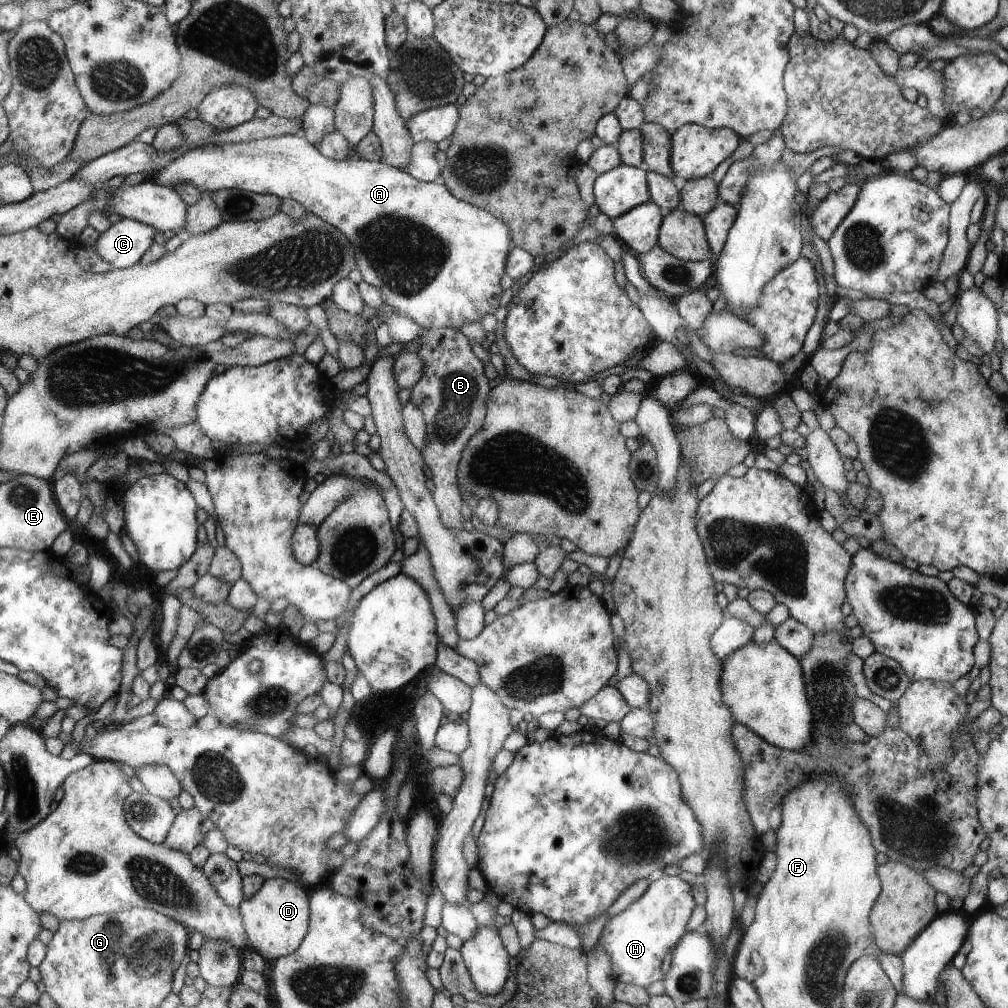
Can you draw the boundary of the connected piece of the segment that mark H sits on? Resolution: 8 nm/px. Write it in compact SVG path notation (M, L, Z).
M663 875L650 883L642 898L630 904L622 914L610 918L599 938L610 956L613 979L641 987L659 981L662 978L662 958L676 946L678 938L682 938L692 908L694 898L690 894L690 884L680 880L678 875Z

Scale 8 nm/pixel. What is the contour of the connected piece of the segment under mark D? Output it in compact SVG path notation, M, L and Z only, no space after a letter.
M282 878L265 879L258 892L240 903L250 946L267 960L294 953L310 932L310 893L296 882Z

